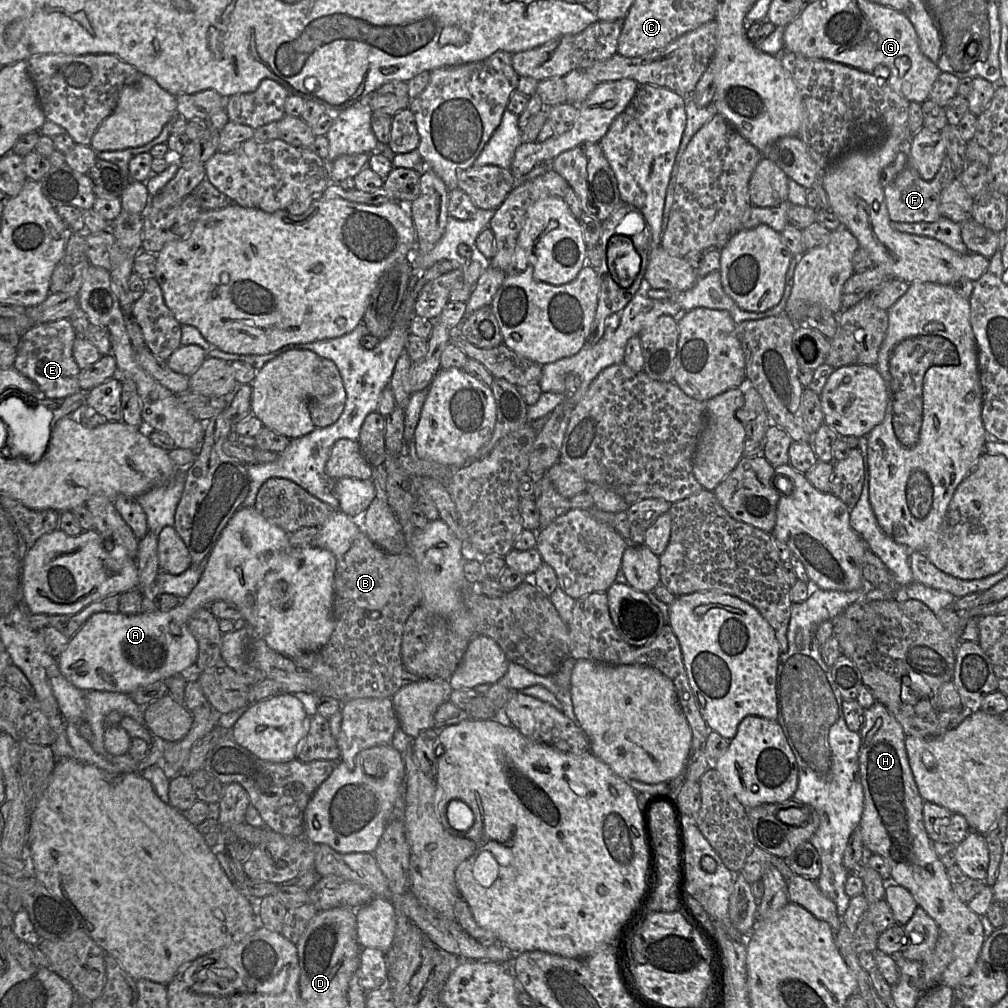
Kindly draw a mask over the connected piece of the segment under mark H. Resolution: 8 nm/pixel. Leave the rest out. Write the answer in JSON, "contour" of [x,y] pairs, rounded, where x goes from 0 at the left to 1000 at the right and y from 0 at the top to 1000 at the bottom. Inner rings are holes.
{"contour":[[[869,695],[857,704],[856,717],[852,725],[854,741],[852,760],[854,777],[857,784],[857,806],[852,817],[854,830],[860,843],[877,850],[884,861],[884,871],[898,880],[906,889],[911,899],[930,916],[934,925],[938,926],[946,938],[945,952],[935,966],[934,975],[946,981],[967,960],[975,936],[976,922],[972,912],[959,896],[953,894],[942,875],[939,861],[934,855],[921,830],[916,813],[917,794],[913,790],[902,759],[898,742],[899,729],[889,712],[880,701]]]}

